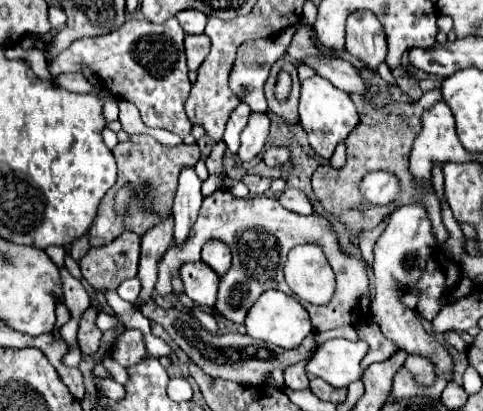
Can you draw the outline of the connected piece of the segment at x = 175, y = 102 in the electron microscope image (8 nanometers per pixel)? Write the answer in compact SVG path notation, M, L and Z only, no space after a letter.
M176 17L168 19L162 25L150 23L148 19L128 19L120 29L116 29L108 35L84 37L84 39L72 43L64 53L60 53L60 57L56 57L56 61L52 61L48 65L48 69L52 75L60 75L60 73L76 73L82 67L88 67L102 81L102 85L100 85L102 89L106 89L112 97L116 97L120 101L130 101L138 107L146 127L162 127L180 137L186 137L192 129L192 123L188 121L188 115L184 113L184 103L188 99L192 83L188 79L182 39L184 39L184 31L182 31L180 23L176 21Z

